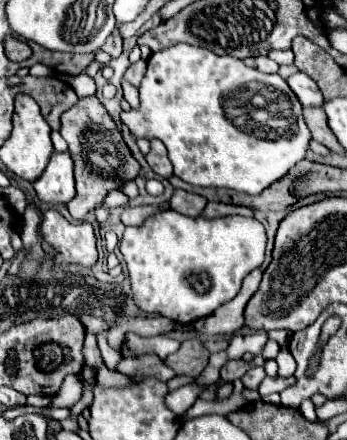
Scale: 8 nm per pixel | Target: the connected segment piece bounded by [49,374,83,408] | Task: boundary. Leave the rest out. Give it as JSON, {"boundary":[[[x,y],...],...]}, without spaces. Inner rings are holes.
{"boundary":[[[69,376],[65,378],[61,390],[57,396],[53,396],[49,408],[63,408],[63,406],[71,406],[73,402],[77,402],[81,398],[81,392],[83,392],[83,384],[77,380],[77,376]]]}

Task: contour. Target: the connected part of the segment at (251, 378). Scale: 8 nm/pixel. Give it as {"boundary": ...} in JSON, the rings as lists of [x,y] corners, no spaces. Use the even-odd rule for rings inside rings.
{"boundary":[[[253,366],[253,368],[241,378],[241,382],[245,384],[245,388],[257,390],[259,384],[261,384],[261,380],[263,380],[265,376],[267,376],[267,374],[265,374],[265,368],[263,368],[263,366]]]}

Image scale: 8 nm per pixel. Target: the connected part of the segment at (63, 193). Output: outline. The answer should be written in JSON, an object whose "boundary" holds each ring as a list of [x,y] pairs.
{"boundary":[[[53,152],[45,172],[33,184],[41,202],[45,204],[67,204],[75,194],[75,178],[73,178],[73,160],[69,152],[59,154]]]}

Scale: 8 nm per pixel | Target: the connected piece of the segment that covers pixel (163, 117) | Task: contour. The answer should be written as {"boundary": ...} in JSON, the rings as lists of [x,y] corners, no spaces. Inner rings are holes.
{"boundary":[[[175,44],[171,48],[155,52],[147,60],[147,74],[141,82],[139,98],[141,108],[121,112],[121,122],[129,126],[135,138],[159,138],[169,150],[169,160],[173,164],[175,176],[195,186],[223,186],[247,194],[259,194],[273,182],[281,180],[299,160],[305,158],[309,150],[311,134],[303,118],[303,106],[289,88],[289,84],[279,74],[261,74],[259,70],[245,66],[243,60],[233,56],[219,56],[211,50],[191,44]],[[255,86],[259,86],[261,92],[275,90],[275,100],[269,102],[265,108],[245,106],[247,110],[239,110],[239,114],[233,116],[229,100],[237,98],[243,102],[245,98],[239,98],[239,90],[247,88],[249,98],[253,96]]]}

